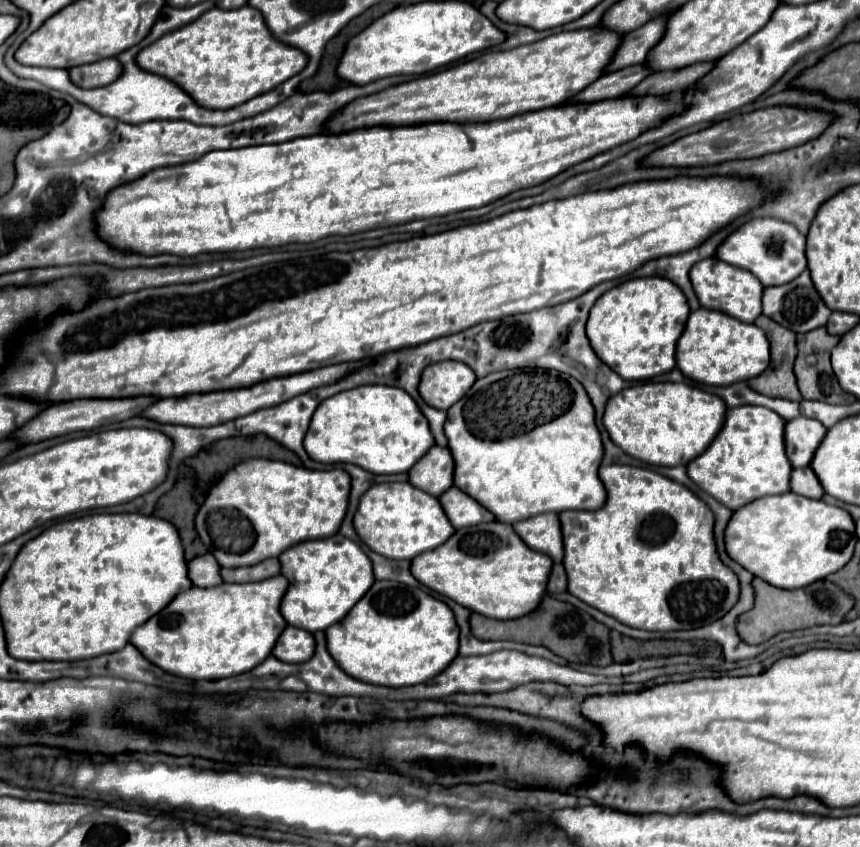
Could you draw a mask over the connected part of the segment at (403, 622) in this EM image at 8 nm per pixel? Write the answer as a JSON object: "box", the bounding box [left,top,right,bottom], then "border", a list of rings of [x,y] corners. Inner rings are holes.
{"box":[325,580,459,686],"border":[[[377,580],[347,612],[343,622],[325,632],[327,650],[347,674],[379,686],[413,686],[441,673],[459,652],[459,628],[451,608],[421,588]]]}

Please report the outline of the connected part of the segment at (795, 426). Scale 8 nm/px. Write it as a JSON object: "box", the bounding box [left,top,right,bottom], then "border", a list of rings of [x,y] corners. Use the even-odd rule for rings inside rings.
{"box":[785,418,827,468],"border":[[[793,418],[785,422],[785,452],[793,468],[805,468],[813,460],[827,428],[813,418]]]}

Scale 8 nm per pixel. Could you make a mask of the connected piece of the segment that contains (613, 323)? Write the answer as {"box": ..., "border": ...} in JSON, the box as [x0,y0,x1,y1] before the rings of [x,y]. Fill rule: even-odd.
{"box":[587,278,687,380],"border":[[[633,278],[607,290],[593,304],[587,338],[595,354],[621,378],[645,380],[675,368],[675,344],[685,330],[687,318],[687,298],[667,278]]]}

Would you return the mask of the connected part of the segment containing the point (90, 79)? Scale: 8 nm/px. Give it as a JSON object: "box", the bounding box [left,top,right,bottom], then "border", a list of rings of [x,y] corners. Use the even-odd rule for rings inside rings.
{"box":[67,58,121,88],"border":[[[105,58],[103,62],[93,62],[91,66],[75,66],[67,72],[75,86],[99,88],[117,80],[121,74],[121,64],[115,58]]]}

